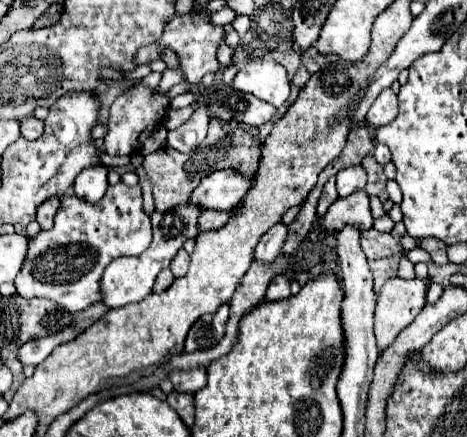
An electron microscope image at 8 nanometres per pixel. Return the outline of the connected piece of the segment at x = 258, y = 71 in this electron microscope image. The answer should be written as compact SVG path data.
M250 61L238 71L232 87L252 93L274 107L280 107L290 95L286 69L274 61Z

